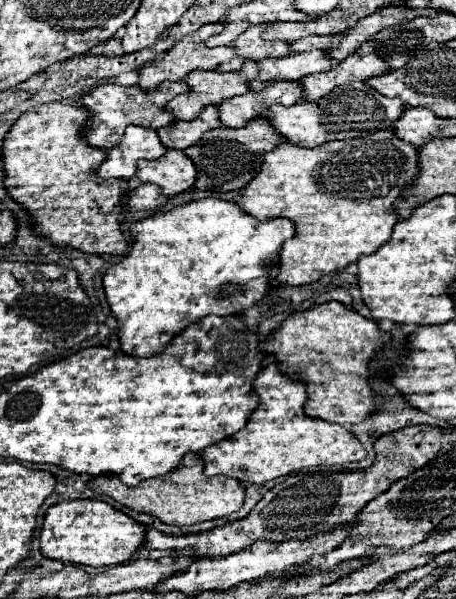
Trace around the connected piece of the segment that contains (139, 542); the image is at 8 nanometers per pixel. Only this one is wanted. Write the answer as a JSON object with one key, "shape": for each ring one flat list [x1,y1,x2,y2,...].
{"shape":[[68,500,48,508,40,534,40,550,44,556,68,564,94,568,118,566,144,548,146,528,146,524,136,522,122,510,116,510,102,500]]}

